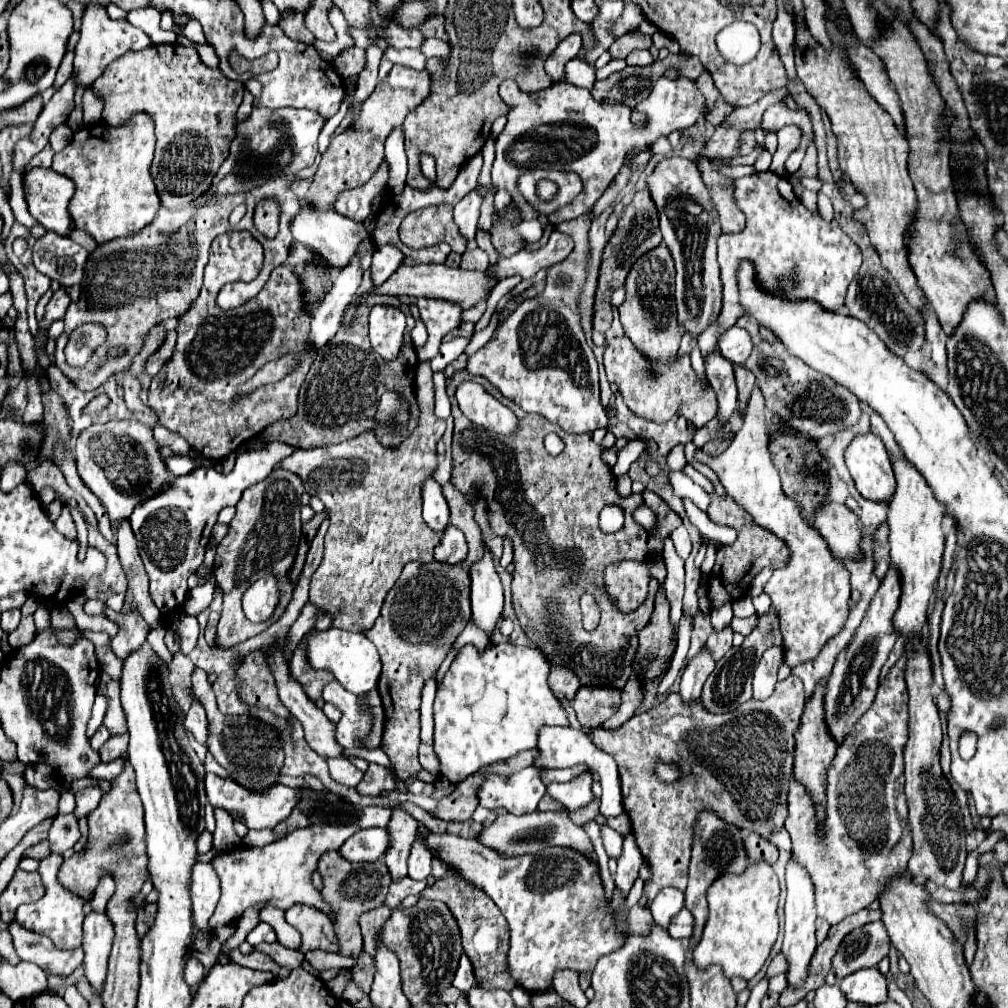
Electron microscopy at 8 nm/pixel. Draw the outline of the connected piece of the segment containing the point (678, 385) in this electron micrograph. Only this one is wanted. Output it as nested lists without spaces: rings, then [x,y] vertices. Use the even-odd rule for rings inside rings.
[[[617,336],[605,344],[603,366],[607,380],[619,386],[623,402],[637,416],[643,416],[659,424],[671,420],[673,416],[685,416],[689,422],[693,422],[695,428],[701,428],[711,418],[715,418],[717,412],[715,392],[711,390],[709,384],[703,384],[697,378],[687,354],[667,364],[651,362],[635,348],[635,344],[627,336]]]

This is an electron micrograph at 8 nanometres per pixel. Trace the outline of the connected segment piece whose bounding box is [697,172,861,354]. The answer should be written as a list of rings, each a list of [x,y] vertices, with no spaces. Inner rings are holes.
[[[755,172],[751,176],[739,178],[735,180],[735,200],[747,216],[747,226],[737,234],[721,234],[717,240],[723,306],[719,318],[697,338],[701,354],[715,350],[719,336],[747,314],[739,302],[739,262],[747,260],[755,266],[755,278],[759,280],[759,286],[769,294],[775,292],[779,298],[793,302],[803,298],[815,300],[819,306],[823,306],[823,310],[831,312],[837,312],[843,306],[847,286],[861,266],[859,246],[839,228],[835,220],[825,222],[821,214],[809,212],[785,176],[773,172]]]

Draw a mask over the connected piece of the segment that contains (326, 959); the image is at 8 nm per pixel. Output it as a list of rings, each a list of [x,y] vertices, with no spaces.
[[[322,950],[309,951],[305,954],[305,958],[318,972],[334,968],[352,968],[357,963],[356,958],[344,957]]]

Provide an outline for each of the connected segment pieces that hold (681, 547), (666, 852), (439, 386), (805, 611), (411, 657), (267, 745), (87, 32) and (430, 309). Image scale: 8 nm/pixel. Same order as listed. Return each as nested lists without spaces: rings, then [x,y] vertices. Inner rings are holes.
[[[683,524],[677,526],[677,528],[671,532],[671,538],[673,538],[673,542],[675,542],[677,554],[679,554],[683,560],[687,560],[687,556],[691,554],[691,538],[689,538],[685,526],[683,526]]]
[[[791,674],[783,682],[777,682],[773,694],[767,700],[751,698],[729,714],[711,714],[701,706],[699,698],[691,704],[685,704],[679,694],[669,692],[669,696],[661,704],[639,716],[633,716],[619,730],[599,728],[609,716],[615,714],[615,710],[619,710],[619,704],[621,704],[621,692],[611,688],[581,686],[573,698],[573,708],[581,726],[595,728],[591,736],[593,744],[599,746],[603,752],[611,754],[619,766],[623,806],[631,820],[637,846],[653,872],[651,882],[645,886],[645,894],[649,896],[649,900],[653,900],[667,886],[675,886],[681,892],[685,892],[687,866],[693,844],[693,826],[703,810],[715,810],[715,814],[719,814],[729,824],[735,824],[749,832],[757,832],[763,838],[767,838],[771,832],[783,826],[787,818],[789,774],[793,770],[793,748],[795,748],[793,734],[799,728],[799,718],[805,706],[803,682],[799,682],[795,674]],[[655,760],[675,762],[681,768],[681,776],[671,784],[659,782],[659,778],[655,778],[653,774]]]
[[[444,371],[433,374],[435,384],[435,408],[434,412],[438,418],[446,420],[451,415],[451,402],[446,393]]]
[[[755,386],[745,412],[743,428],[737,432],[729,448],[715,458],[703,454],[703,451],[696,451],[694,460],[707,464],[719,476],[719,482],[723,484],[727,494],[749,516],[753,514],[753,520],[759,526],[771,530],[777,538],[781,538],[791,552],[787,566],[773,572],[769,582],[763,586],[763,592],[769,594],[773,606],[779,612],[785,664],[793,668],[801,662],[813,660],[823,644],[843,628],[849,612],[851,584],[845,566],[829,552],[823,536],[803,520],[799,504],[781,490],[779,472],[769,454],[769,442],[771,428],[767,410],[761,392]]]
[[[451,482],[443,484],[443,496],[451,508],[451,524],[459,528],[469,542],[469,556],[461,564],[443,564],[443,562],[409,562],[395,586],[389,590],[381,614],[371,626],[365,630],[367,636],[379,650],[381,656],[381,676],[377,682],[377,690],[381,694],[383,710],[385,710],[385,730],[381,750],[389,756],[391,768],[383,768],[371,764],[363,780],[357,784],[357,792],[365,796],[379,796],[381,792],[391,792],[389,780],[397,778],[401,782],[409,780],[421,770],[417,760],[419,740],[419,704],[421,704],[421,688],[427,678],[431,678],[441,662],[445,660],[451,644],[463,632],[465,624],[471,618],[471,602],[469,602],[469,566],[483,554],[483,536],[473,520],[473,504],[479,498],[475,492],[463,494]]]
[[[195,668],[192,674],[192,686],[193,691],[207,710],[207,718],[209,718],[209,738],[207,738],[207,748],[209,752],[213,754],[213,758],[229,772],[231,780],[239,782],[243,788],[247,790],[267,790],[271,786],[275,786],[279,782],[279,774],[281,774],[281,768],[283,768],[283,760],[285,760],[285,754],[281,752],[283,750],[283,742],[279,738],[279,732],[261,722],[259,718],[253,718],[253,716],[223,716],[216,704],[216,698],[212,690],[212,685],[208,681],[208,674],[201,668]]]
[[[87,4],[85,14],[83,14],[81,40],[75,46],[75,68],[73,68],[75,86],[91,86],[95,82],[95,78],[99,78],[99,74],[103,74],[103,70],[107,68],[109,62],[123,56],[125,52],[131,52],[131,50],[137,52],[151,44],[153,44],[151,38],[143,30],[133,28],[127,20],[111,20],[107,16],[107,10],[99,4]]]
[[[419,298],[417,308],[419,308],[423,324],[427,326],[427,334],[429,334],[425,346],[417,348],[417,358],[419,358],[419,362],[427,362],[433,356],[437,356],[443,336],[459,326],[461,308],[453,306],[449,302],[431,300],[431,298]]]

